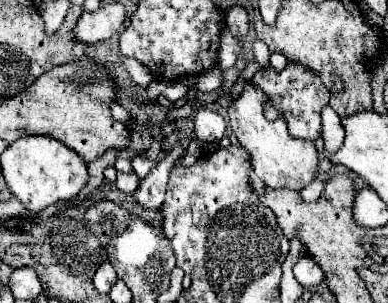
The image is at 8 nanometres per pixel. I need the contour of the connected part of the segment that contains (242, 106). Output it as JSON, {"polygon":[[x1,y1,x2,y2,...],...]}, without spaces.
{"polygon":[[246,81,242,93,228,105,230,127,240,145,250,153,254,173,266,183,266,187,300,191,314,179,314,171,318,169,318,151,312,141,290,137,282,117,278,117,278,121,266,121,262,105,266,105,266,95,254,87,252,81]]}

